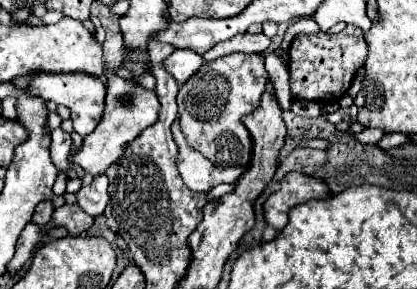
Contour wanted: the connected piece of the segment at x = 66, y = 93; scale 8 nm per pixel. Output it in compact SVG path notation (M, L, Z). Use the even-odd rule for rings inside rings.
M67 73L67 75L35 75L31 83L25 89L27 93L41 97L43 101L55 101L57 105L65 105L71 109L71 121L73 129L79 135L89 135L95 131L95 127L101 121L103 107L105 107L106 86L91 77L91 75L79 75L79 73Z

